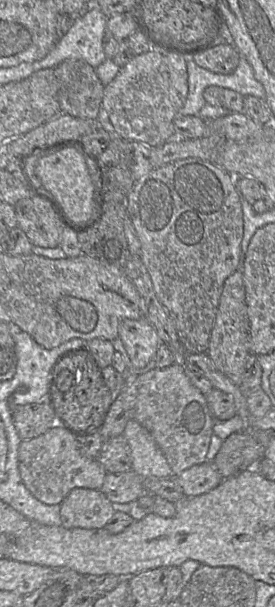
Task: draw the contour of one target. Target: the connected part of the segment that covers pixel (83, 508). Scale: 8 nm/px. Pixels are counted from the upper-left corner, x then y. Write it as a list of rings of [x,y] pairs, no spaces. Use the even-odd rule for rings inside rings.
[[[74,488],[60,504],[65,528],[104,528],[114,514],[112,502],[100,490]]]

